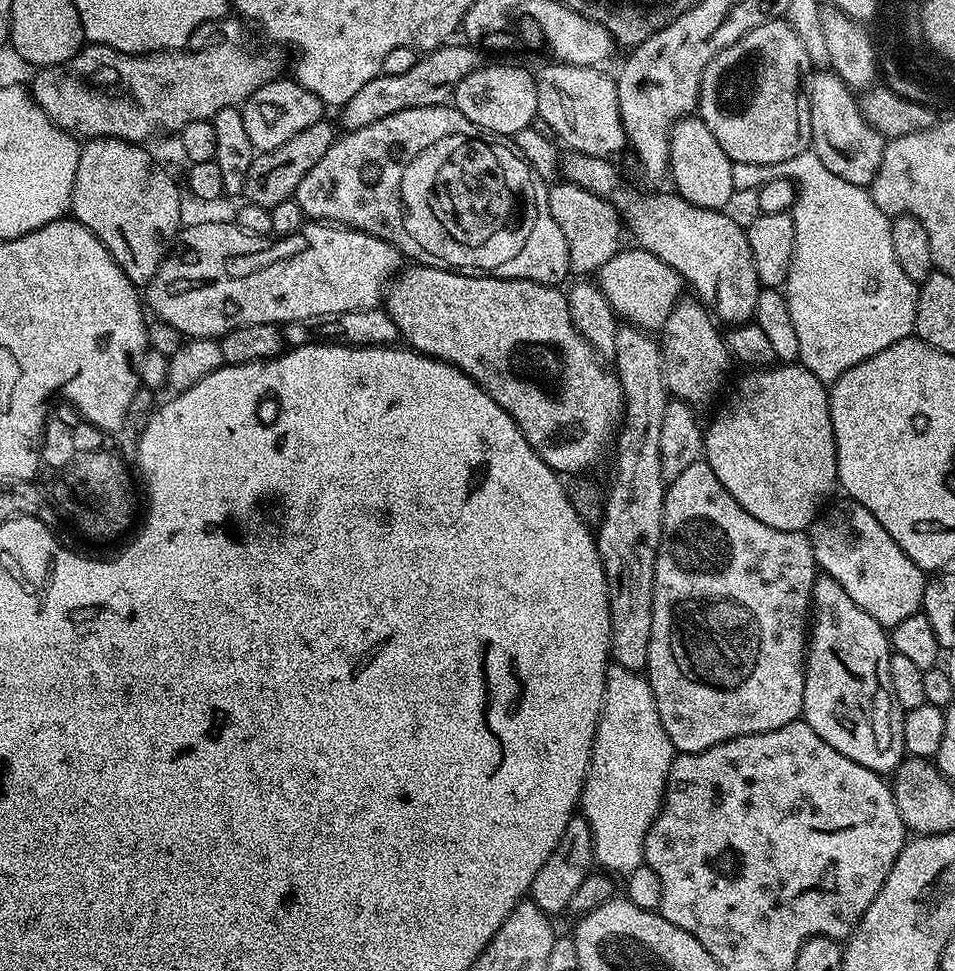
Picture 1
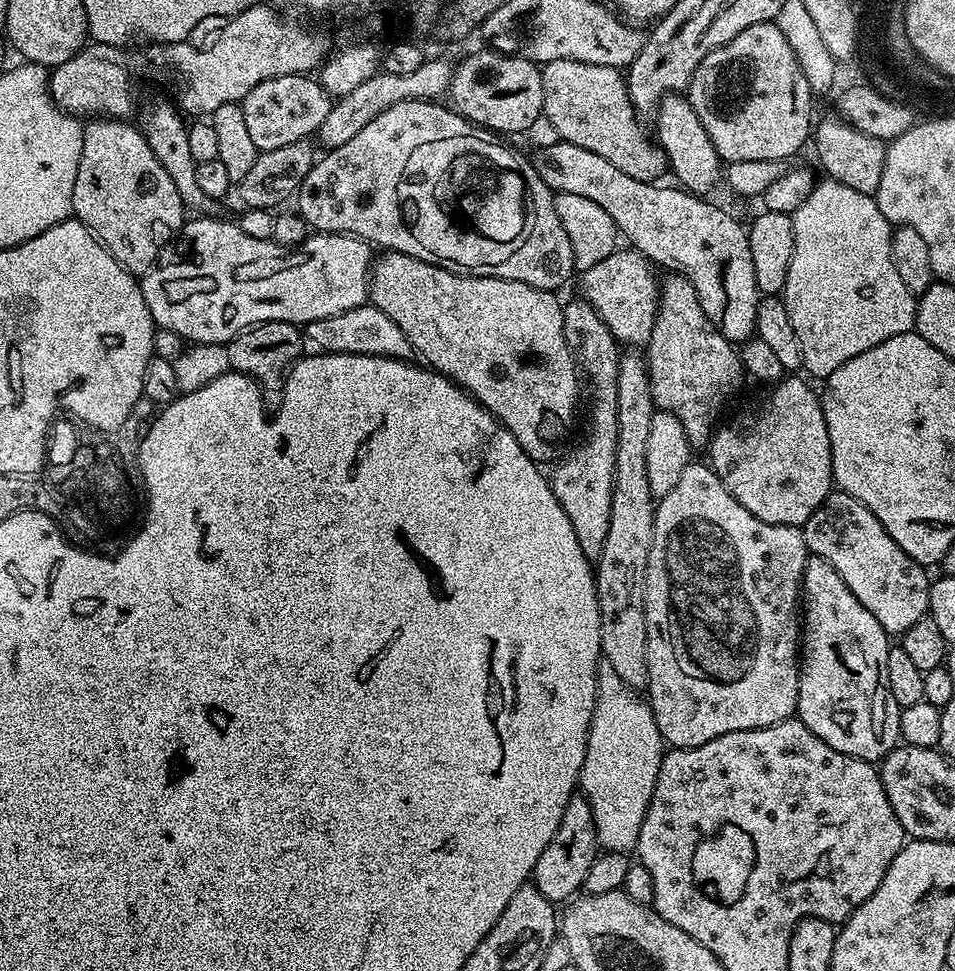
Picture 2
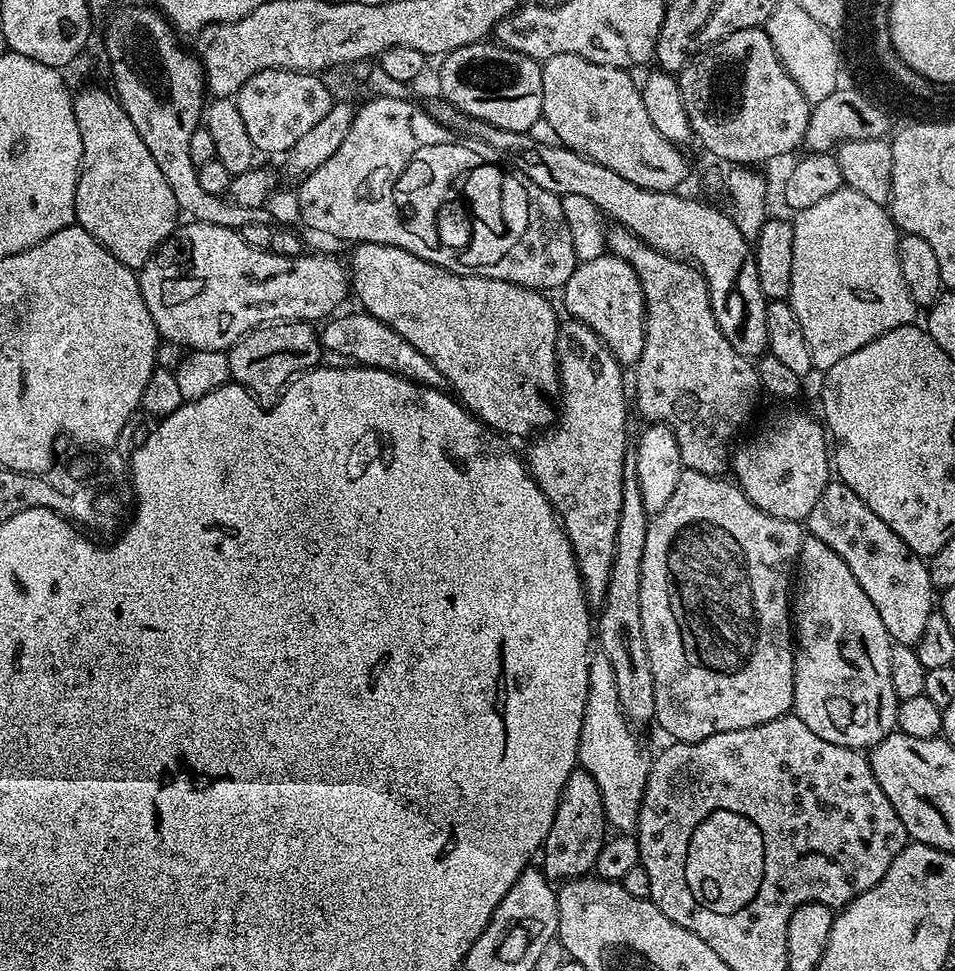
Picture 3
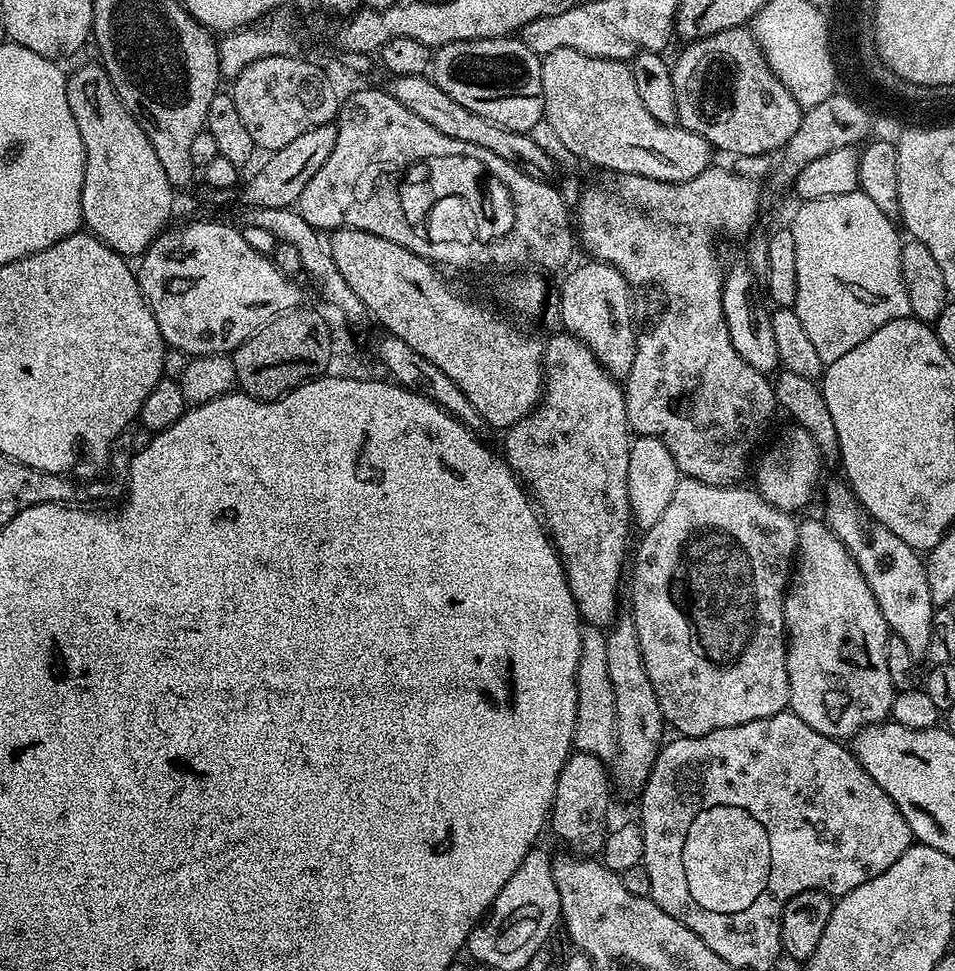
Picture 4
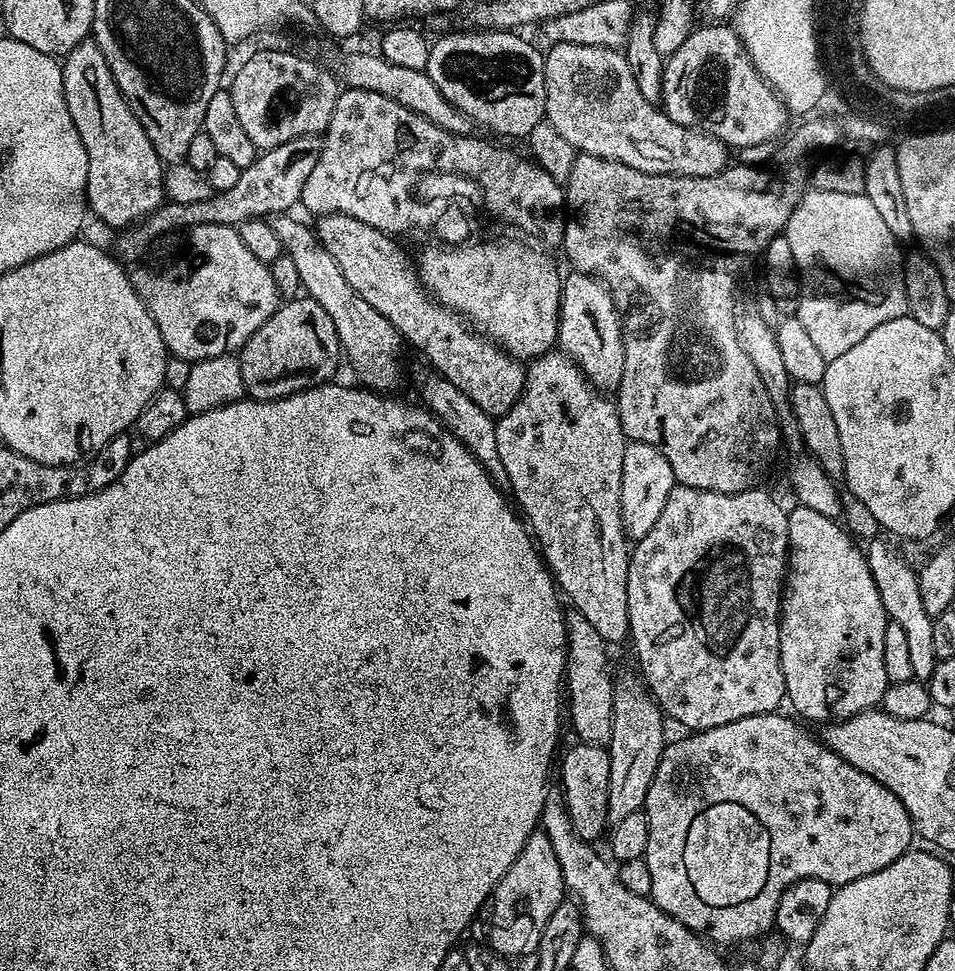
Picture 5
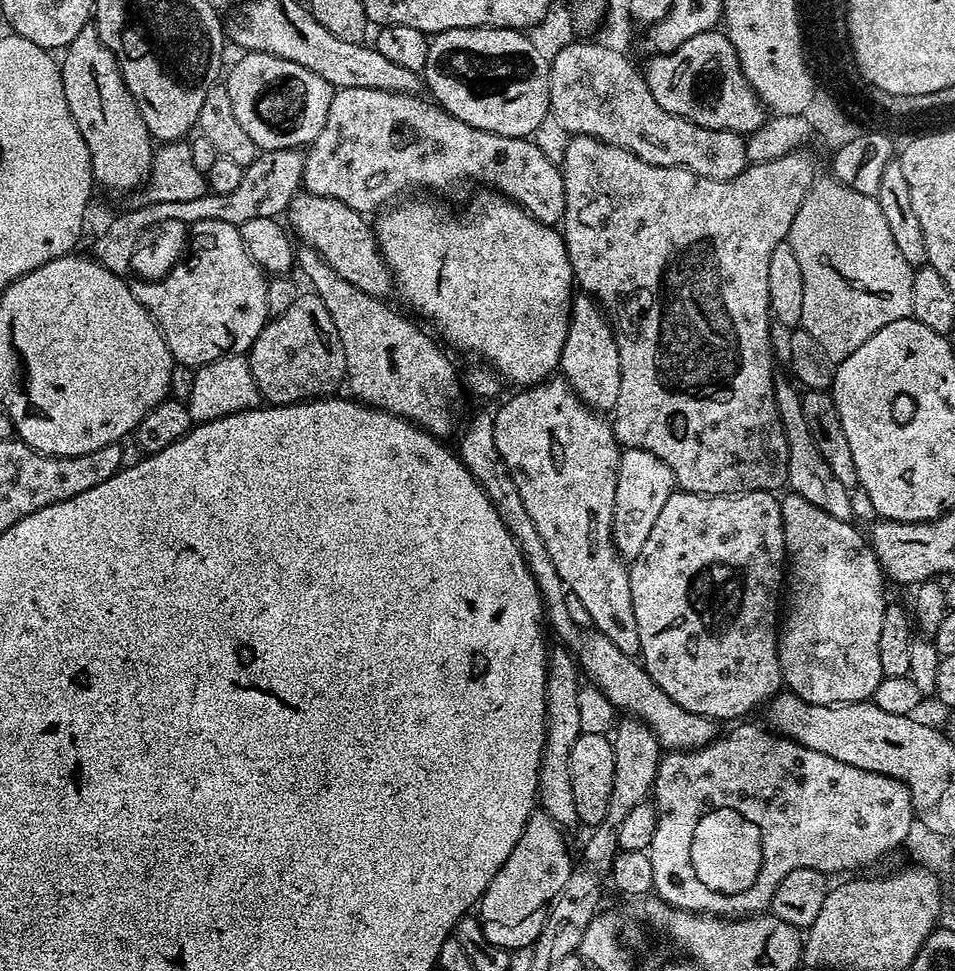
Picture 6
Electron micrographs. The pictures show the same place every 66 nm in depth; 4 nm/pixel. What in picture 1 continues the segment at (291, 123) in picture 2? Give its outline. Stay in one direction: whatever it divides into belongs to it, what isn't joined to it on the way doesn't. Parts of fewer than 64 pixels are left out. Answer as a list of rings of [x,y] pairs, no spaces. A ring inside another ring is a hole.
[[[294,78],[271,80],[266,86],[254,90],[242,105],[242,122],[246,122],[246,135],[257,152],[274,150],[282,142],[294,138],[294,134],[314,126],[325,115],[326,105],[319,98],[303,88]]]

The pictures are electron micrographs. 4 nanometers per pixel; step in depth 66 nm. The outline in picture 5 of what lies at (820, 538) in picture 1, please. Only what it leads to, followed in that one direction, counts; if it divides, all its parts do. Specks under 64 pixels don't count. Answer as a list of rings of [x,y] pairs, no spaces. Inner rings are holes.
[[[872,540],[866,544],[866,555],[870,574],[878,586],[878,594],[882,598],[882,606],[888,612],[891,623],[902,626],[906,634],[906,643],[910,645],[910,663],[917,680],[927,681],[934,674],[936,655],[934,654],[934,619],[926,614],[926,606],[922,606],[922,593],[918,590],[918,572],[908,565],[908,560],[892,544],[884,540]]]

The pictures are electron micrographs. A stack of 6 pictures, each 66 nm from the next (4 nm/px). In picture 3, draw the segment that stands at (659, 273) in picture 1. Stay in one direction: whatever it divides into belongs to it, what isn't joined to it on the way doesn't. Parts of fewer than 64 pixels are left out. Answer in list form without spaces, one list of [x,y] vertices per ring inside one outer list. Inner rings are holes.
[[[603,254],[577,263],[574,274],[564,283],[564,308],[573,320],[581,320],[612,351],[622,366],[634,366],[644,349],[644,291],[638,274],[622,258]]]

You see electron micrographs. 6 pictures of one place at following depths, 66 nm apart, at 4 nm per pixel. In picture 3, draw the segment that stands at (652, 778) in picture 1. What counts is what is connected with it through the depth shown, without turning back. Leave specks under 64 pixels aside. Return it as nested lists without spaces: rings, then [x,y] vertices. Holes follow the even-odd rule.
[[[597,651],[592,656],[589,666],[588,693],[586,694],[586,714],[582,718],[582,734],[576,759],[579,767],[594,778],[598,786],[598,794],[602,798],[604,807],[604,818],[609,825],[612,824],[616,830],[632,830],[636,827],[636,820],[640,816],[642,798],[646,790],[648,772],[652,769],[650,752],[640,745],[640,740],[635,736],[633,725],[624,717],[624,711],[618,700],[618,686],[614,682],[614,666],[610,666],[610,658],[606,654]]]

